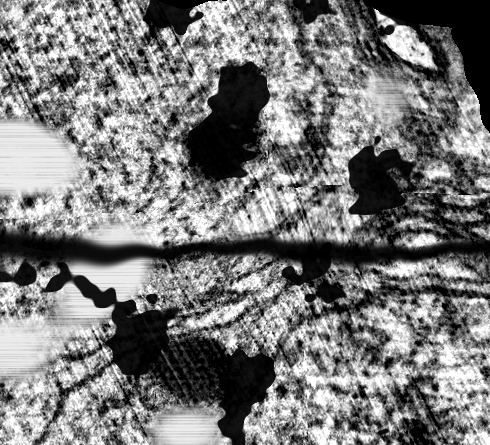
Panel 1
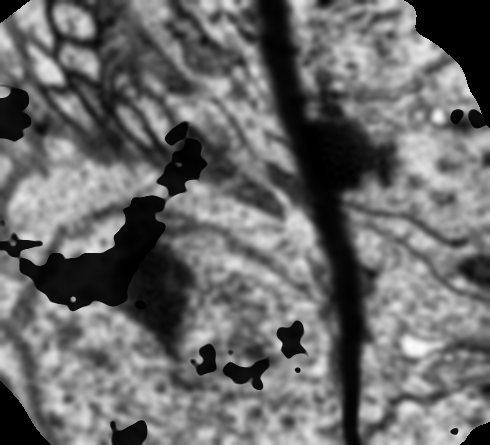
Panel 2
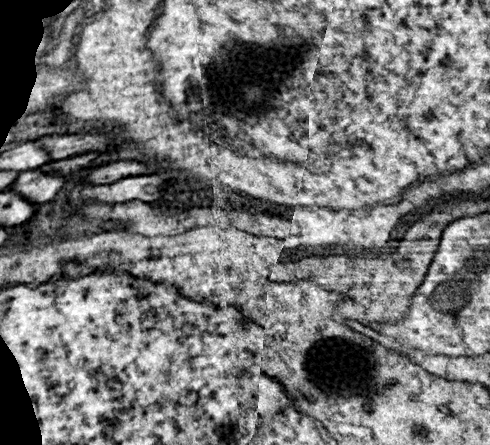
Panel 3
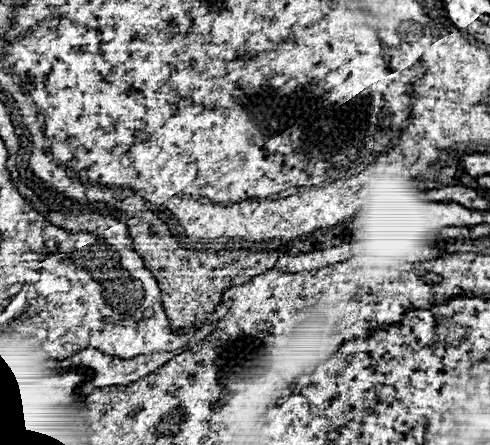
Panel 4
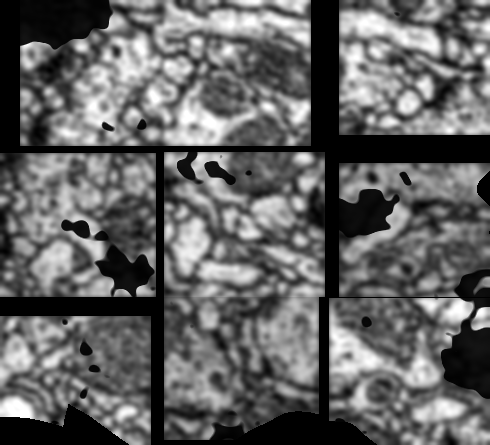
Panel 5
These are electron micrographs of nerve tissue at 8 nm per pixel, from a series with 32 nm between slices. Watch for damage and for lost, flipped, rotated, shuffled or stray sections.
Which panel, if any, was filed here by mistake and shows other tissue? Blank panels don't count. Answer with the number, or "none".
5

